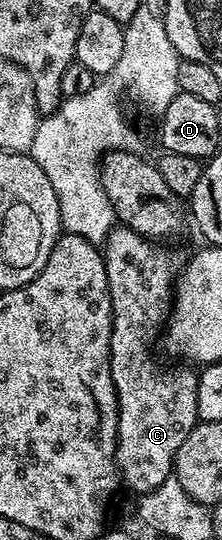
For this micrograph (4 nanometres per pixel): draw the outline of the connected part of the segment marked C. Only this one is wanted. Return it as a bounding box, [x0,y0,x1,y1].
[101,226,200,494]

